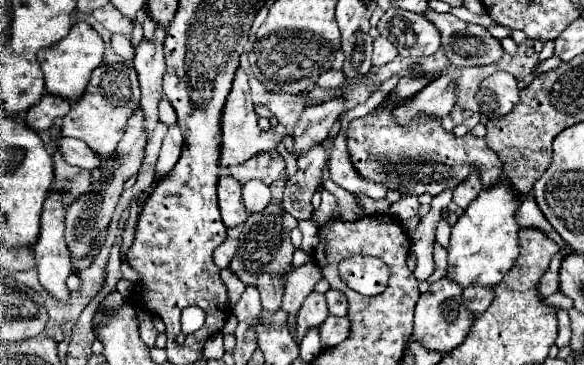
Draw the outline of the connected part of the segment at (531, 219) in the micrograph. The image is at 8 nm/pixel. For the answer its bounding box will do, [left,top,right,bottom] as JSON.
[516,196,564,246]

